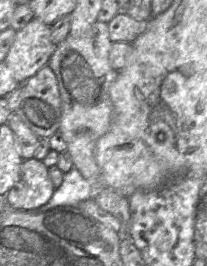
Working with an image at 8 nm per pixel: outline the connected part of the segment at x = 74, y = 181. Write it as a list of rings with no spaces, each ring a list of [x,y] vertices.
[[[73,167],[64,173],[63,182],[55,189],[50,200],[39,208],[26,210],[40,213],[59,206],[77,206],[80,202],[95,197],[98,182],[85,179],[78,169]]]

